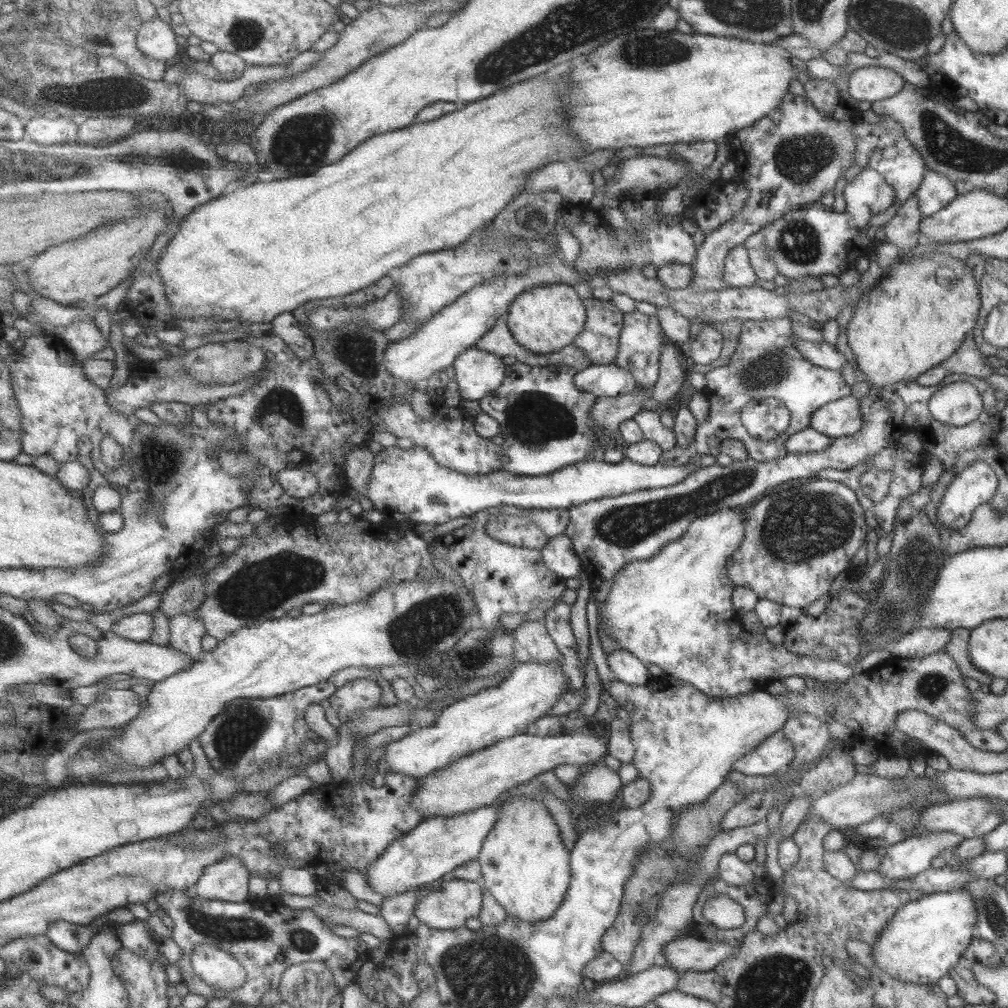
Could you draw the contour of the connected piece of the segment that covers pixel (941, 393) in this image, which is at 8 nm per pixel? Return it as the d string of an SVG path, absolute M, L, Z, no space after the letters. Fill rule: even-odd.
M966 381L952 382L938 388L930 397L930 414L938 421L960 427L974 422L984 410L982 395Z

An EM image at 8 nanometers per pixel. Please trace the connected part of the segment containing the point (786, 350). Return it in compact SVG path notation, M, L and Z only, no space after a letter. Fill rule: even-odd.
M791 318L744 321L740 340L729 364L705 373L707 384L702 391L710 402L708 419L698 423L691 444L685 448L674 448L676 456L672 452L664 454L662 465L685 465L696 454L718 456L720 444L727 439L740 440L748 450L748 458L752 460L770 462L784 458L788 454L785 446L788 438L810 427L814 410L852 395L851 386L845 382L840 372L819 369L806 361L800 350L796 349L794 338ZM768 396L774 396L786 404L790 413L789 428L774 442L756 442L746 433L740 412L750 400Z

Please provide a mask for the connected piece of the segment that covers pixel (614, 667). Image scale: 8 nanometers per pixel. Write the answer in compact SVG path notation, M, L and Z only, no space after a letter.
M620 649L610 653L607 663L616 680L642 686L652 679L652 674L647 665L632 652Z

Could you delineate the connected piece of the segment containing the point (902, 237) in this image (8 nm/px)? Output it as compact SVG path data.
M912 194L900 205L896 215L883 225L886 234L885 242L894 244L903 252L910 250L910 248L916 248L919 245L920 222L923 217L918 206L918 196Z

